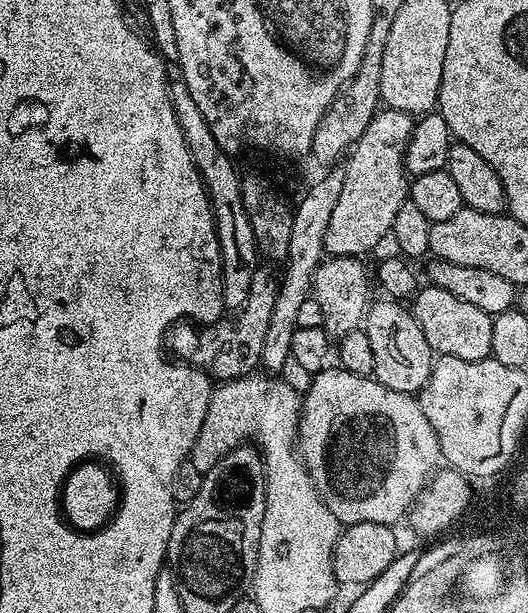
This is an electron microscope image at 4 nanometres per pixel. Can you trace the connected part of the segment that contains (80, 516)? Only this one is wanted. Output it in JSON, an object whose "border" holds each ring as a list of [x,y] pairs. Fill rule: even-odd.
{"border":[[[88,452],[88,456],[76,456],[76,460],[64,468],[58,494],[65,501],[76,500],[72,516],[63,517],[64,532],[72,532],[72,536],[80,536],[80,540],[92,540],[92,536],[104,536],[104,532],[108,532],[108,528],[120,520],[120,512],[124,512],[124,496],[128,496],[128,484],[124,484],[120,468],[116,468],[108,456]]]}

